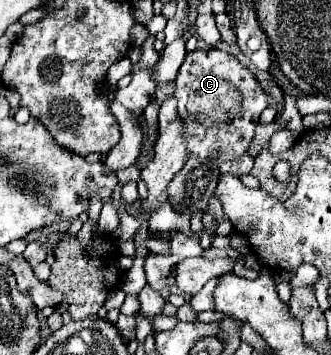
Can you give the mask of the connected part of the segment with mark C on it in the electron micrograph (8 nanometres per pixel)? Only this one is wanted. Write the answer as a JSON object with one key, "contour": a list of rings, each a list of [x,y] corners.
{"contour":[[[216,47],[186,53],[174,85],[178,117],[186,127],[188,151],[196,159],[212,159],[216,165],[246,155],[260,113],[268,107],[268,95],[256,75],[234,55]]]}

